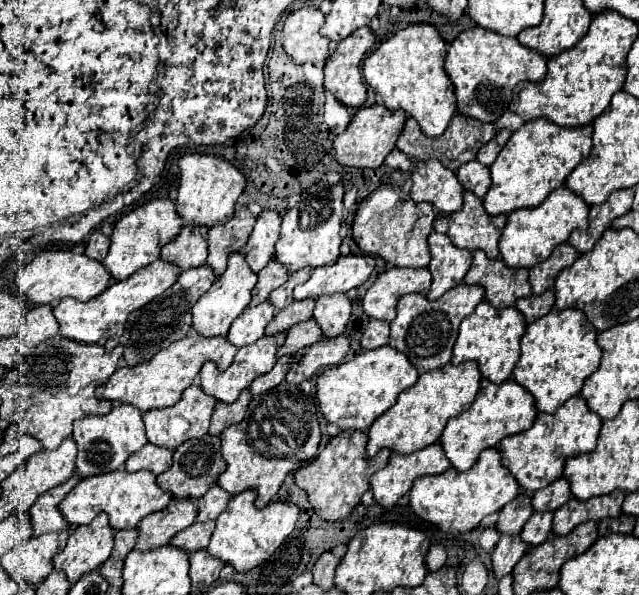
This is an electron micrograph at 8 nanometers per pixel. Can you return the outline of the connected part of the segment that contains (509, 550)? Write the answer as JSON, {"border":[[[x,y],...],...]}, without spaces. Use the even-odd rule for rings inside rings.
{"border":[[[502,534],[492,552],[492,570],[496,578],[510,574],[526,550],[528,544],[520,538],[520,534]]]}

